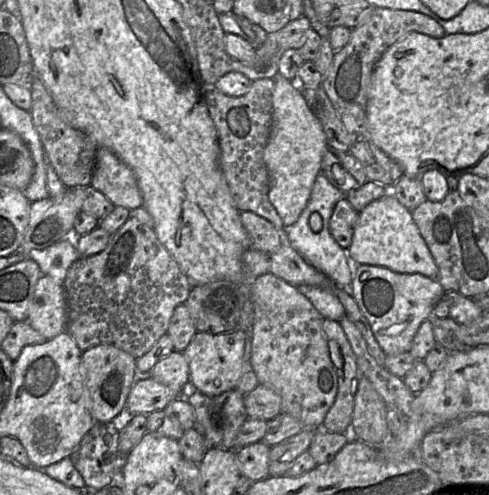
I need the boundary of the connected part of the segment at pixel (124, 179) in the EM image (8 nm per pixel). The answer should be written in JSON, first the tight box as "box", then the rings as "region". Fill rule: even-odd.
{"box":[90,147,143,207],"region":[[[98,147],[90,185],[102,192],[115,206],[142,207],[143,197],[132,169],[113,151]]]}

